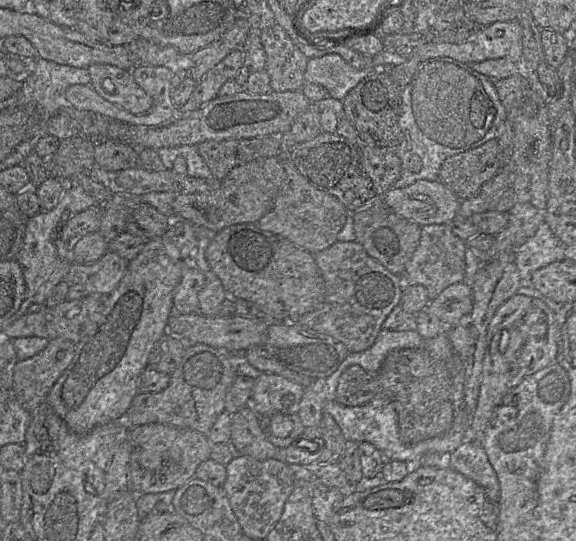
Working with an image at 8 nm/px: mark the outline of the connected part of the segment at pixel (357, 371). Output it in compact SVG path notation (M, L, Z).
M400 305L395 306L384 320L382 329L370 348L349 353L335 372L322 381L314 381L310 387L322 395L324 401L334 400L344 406L361 406L377 398L387 400L397 413L400 438L407 446L446 434L454 420L453 385L447 362L437 356L437 353L430 353L420 347L425 340L416 330L396 331L399 326L408 323L411 316Z

